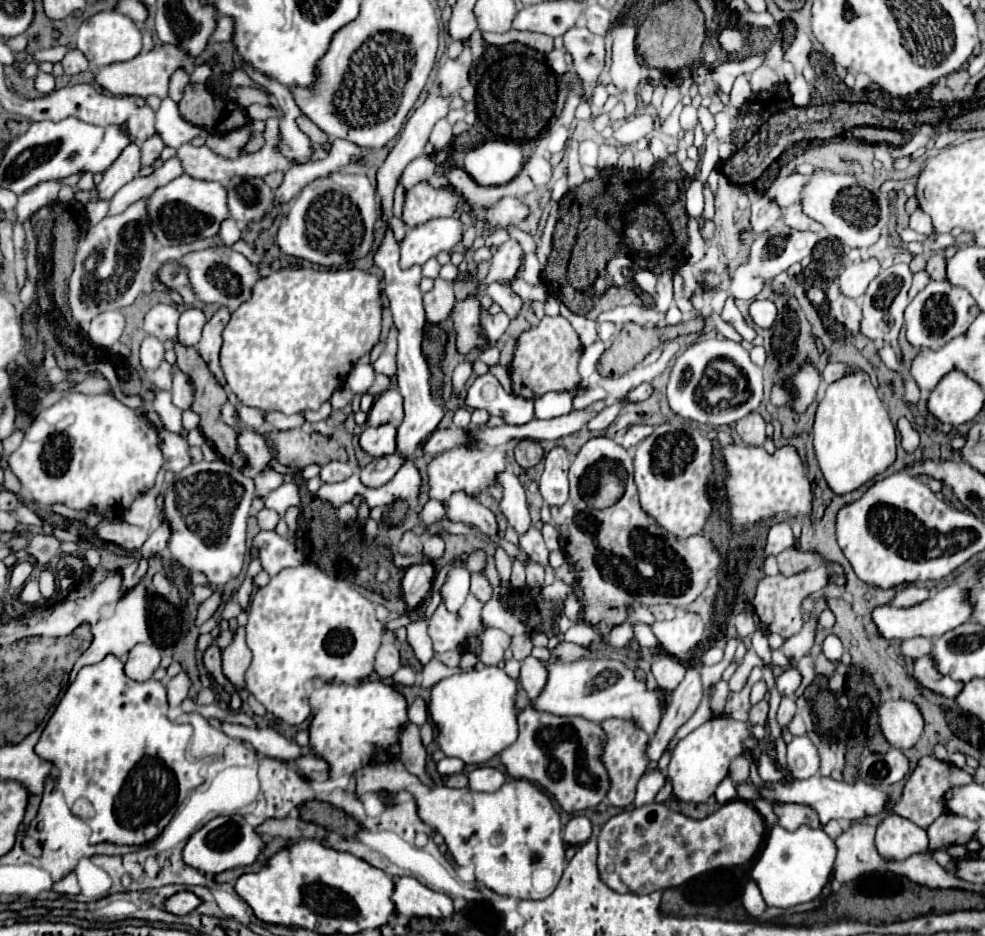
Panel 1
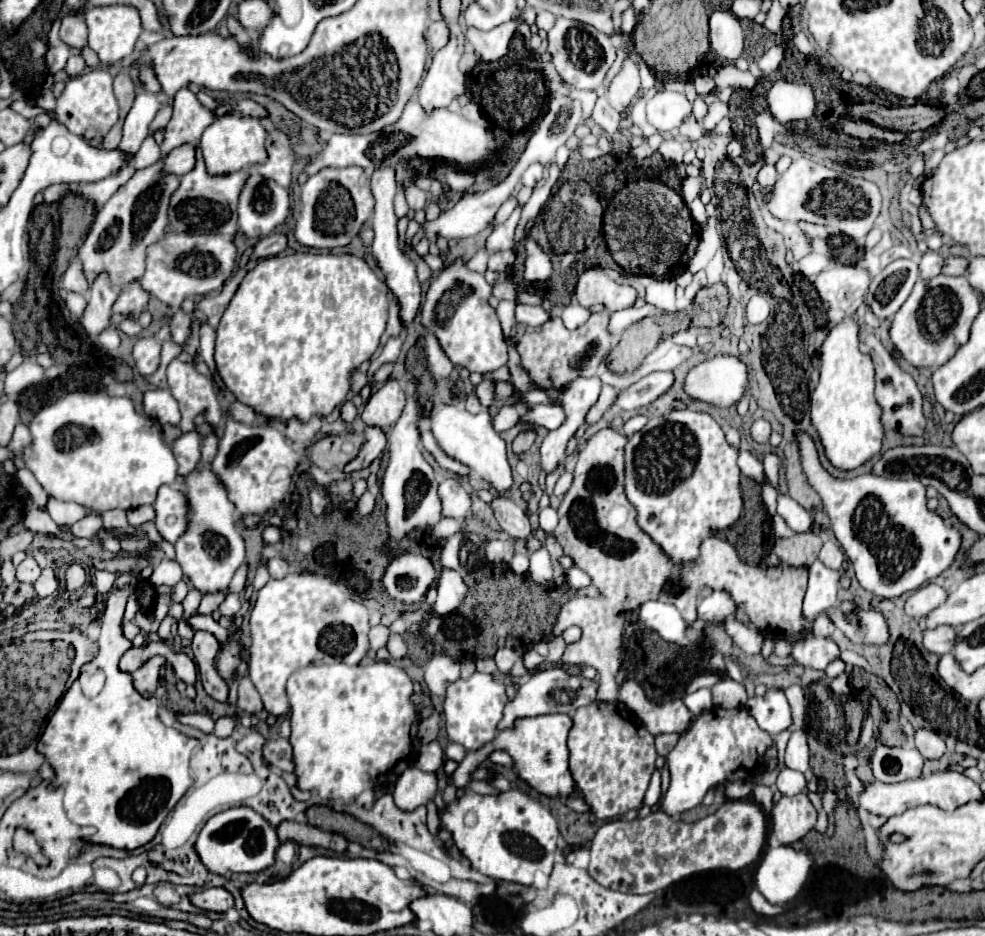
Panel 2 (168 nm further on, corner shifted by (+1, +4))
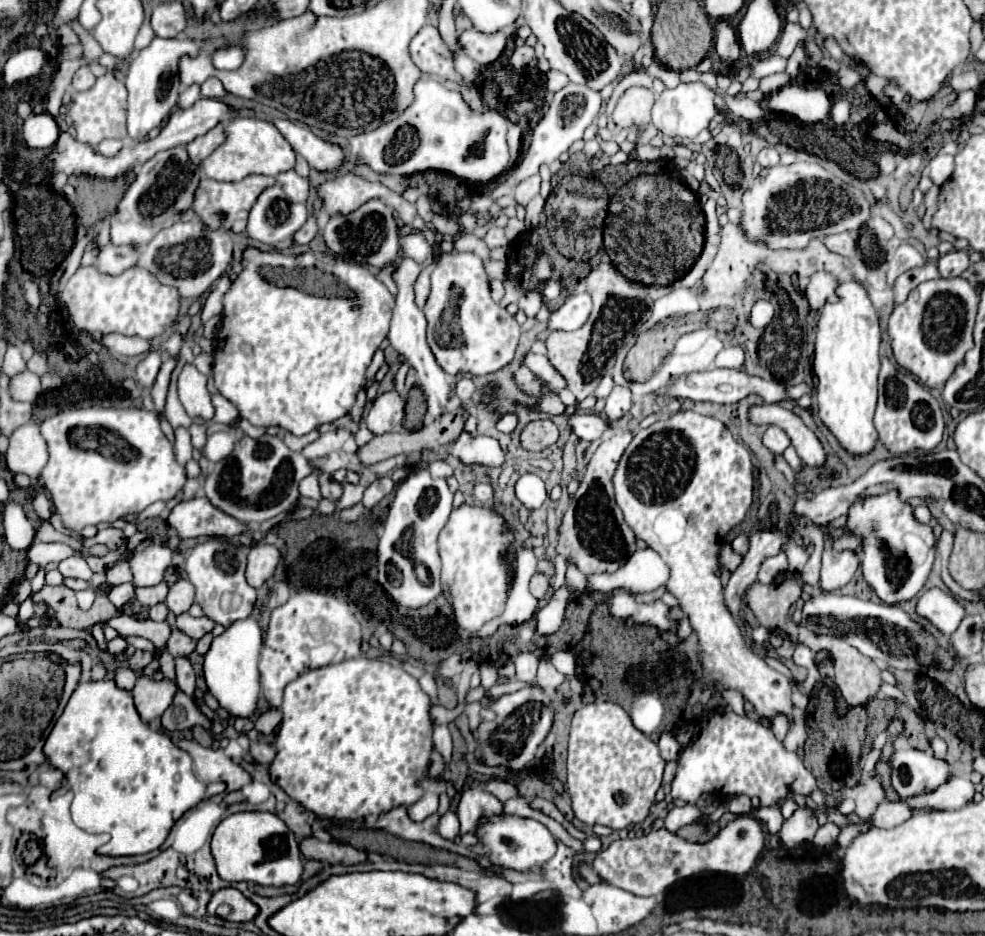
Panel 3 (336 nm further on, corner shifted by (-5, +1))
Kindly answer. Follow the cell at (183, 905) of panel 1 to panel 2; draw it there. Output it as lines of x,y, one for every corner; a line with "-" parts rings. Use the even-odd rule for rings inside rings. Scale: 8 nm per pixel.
206,888
202,892
190,894
190,902
196,908
214,910
214,912
226,912
228,908
234,906
232,894
228,890
224,890
224,888

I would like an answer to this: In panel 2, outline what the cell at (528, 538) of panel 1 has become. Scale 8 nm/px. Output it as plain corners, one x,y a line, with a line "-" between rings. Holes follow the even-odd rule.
504,496
494,498
492,510
494,510
496,520
502,526
502,530
506,534
510,534
512,538
526,542
534,534
528,514
520,506
516,506
510,498
504,498

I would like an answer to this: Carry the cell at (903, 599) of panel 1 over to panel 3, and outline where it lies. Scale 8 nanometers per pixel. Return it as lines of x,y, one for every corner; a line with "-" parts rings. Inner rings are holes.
938,587
928,589
918,601
918,615
930,619
944,635
952,635
958,629
964,613
964,607
952,595
946,595

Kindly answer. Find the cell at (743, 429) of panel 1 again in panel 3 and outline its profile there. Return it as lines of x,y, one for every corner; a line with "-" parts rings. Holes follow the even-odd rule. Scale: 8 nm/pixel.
770,425
770,427
766,429
766,433
764,433
764,445
766,445
772,453
784,453
784,449
790,445
790,437
788,437
782,429

